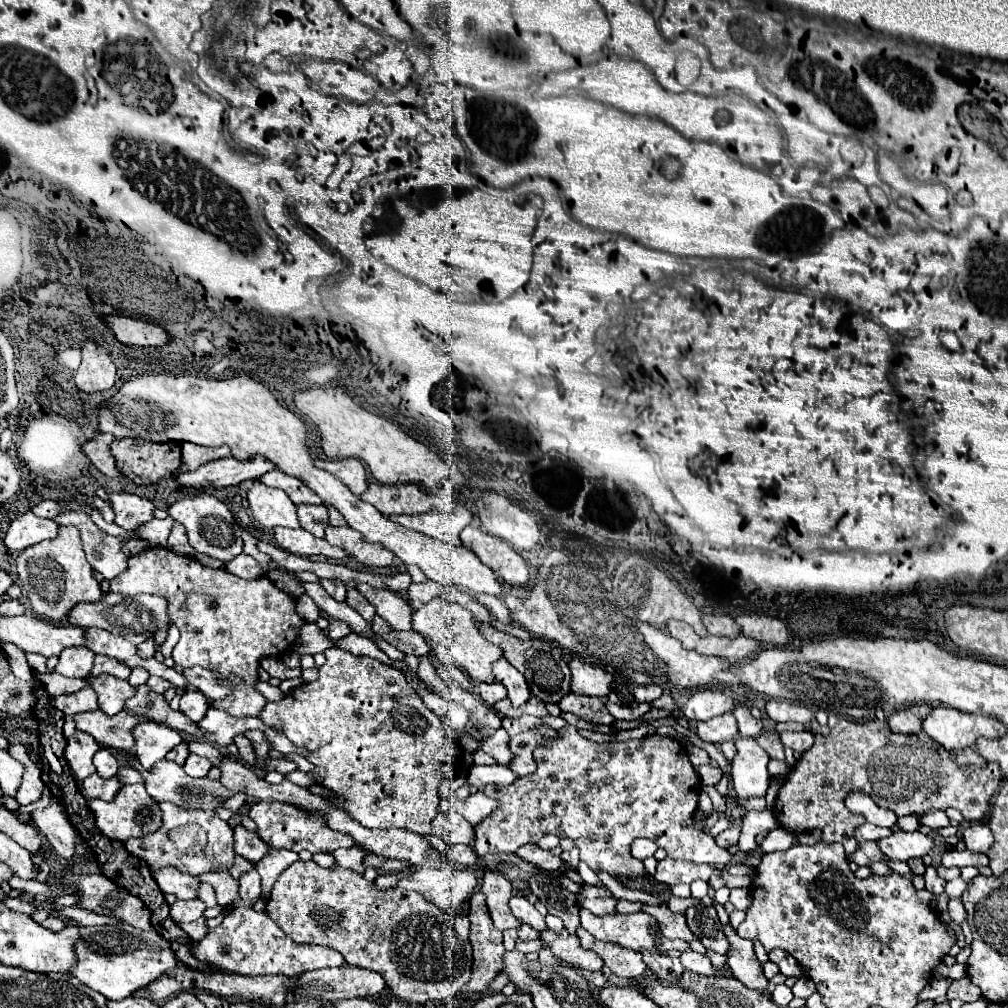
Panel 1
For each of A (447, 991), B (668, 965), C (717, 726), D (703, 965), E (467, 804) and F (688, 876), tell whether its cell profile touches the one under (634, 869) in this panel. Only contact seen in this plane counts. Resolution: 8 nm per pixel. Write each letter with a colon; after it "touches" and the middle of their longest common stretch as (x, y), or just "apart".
A: apart
B: apart
C: apart
D: apart
E: touches (493, 811)
F: touches (694, 862)

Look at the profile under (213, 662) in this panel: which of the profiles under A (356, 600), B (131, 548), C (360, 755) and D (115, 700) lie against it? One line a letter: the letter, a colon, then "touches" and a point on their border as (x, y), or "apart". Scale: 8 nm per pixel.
A: apart
B: touches (139, 552)
C: touches (263, 709)
D: apart

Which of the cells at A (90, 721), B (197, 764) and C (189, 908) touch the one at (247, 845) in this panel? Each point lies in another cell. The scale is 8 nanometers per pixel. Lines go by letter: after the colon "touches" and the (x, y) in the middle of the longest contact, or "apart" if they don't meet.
A: apart
B: apart
C: apart

